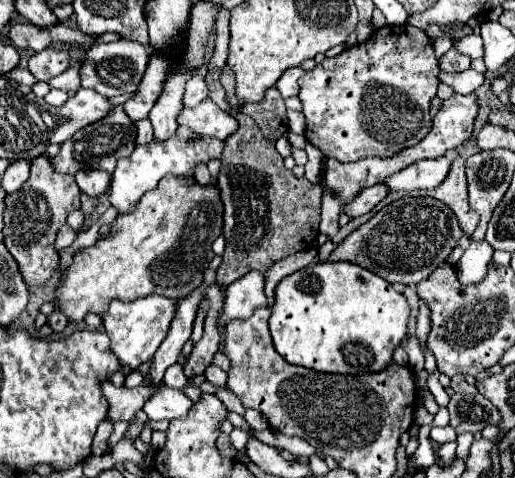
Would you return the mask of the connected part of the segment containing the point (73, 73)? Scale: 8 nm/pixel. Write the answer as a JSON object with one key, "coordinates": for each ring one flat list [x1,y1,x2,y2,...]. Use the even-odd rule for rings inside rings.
{"coordinates":[[85,52,81,54,81,58,73,64,73,66,69,66,69,70,65,70,61,76,57,76,57,78,53,78,51,82,49,82,49,86,51,88,59,88,59,90,65,90,65,92,69,92,69,90,77,90,81,84,81,76,79,76,79,68,81,68,81,62,83,62,83,58,85,58]]}

